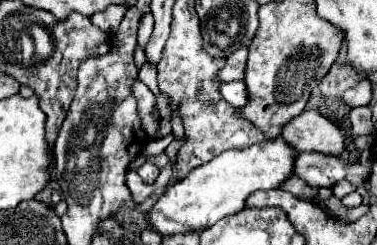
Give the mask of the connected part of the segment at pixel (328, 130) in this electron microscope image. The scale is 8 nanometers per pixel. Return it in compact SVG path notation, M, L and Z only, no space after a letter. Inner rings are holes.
M303 111L299 117L293 117L283 127L281 137L299 153L321 151L329 155L341 155L343 151L341 129L317 111Z

